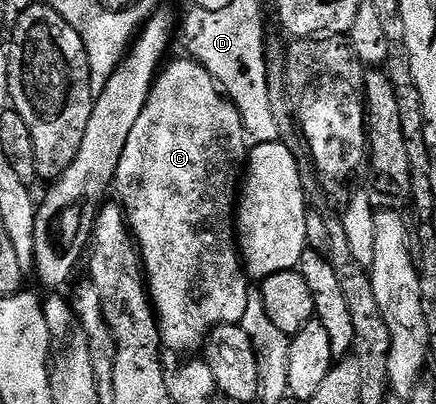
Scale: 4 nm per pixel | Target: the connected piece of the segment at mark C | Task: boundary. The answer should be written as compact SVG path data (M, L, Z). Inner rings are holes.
M190 58L182 59L173 61L171 65L168 63L155 77L151 93L145 102L145 110L141 110L141 118L137 118L137 122L129 134L129 142L125 142L125 150L121 150L121 162L117 162L113 192L114 195L115 192L119 195L116 196L118 203L123 205L123 211L127 213L127 223L131 225L131 234L139 250L149 299L159 323L159 339L162 347L168 353L171 351L195 354L198 353L195 352L198 348L200 351L206 345L212 330L219 328L222 324L239 324L247 309L249 277L243 267L237 247L235 221L237 219L237 189L240 187L241 177L245 172L249 155L249 141L241 122L241 114L235 109L235 103L227 99L219 85L215 83L214 78L198 62Z

